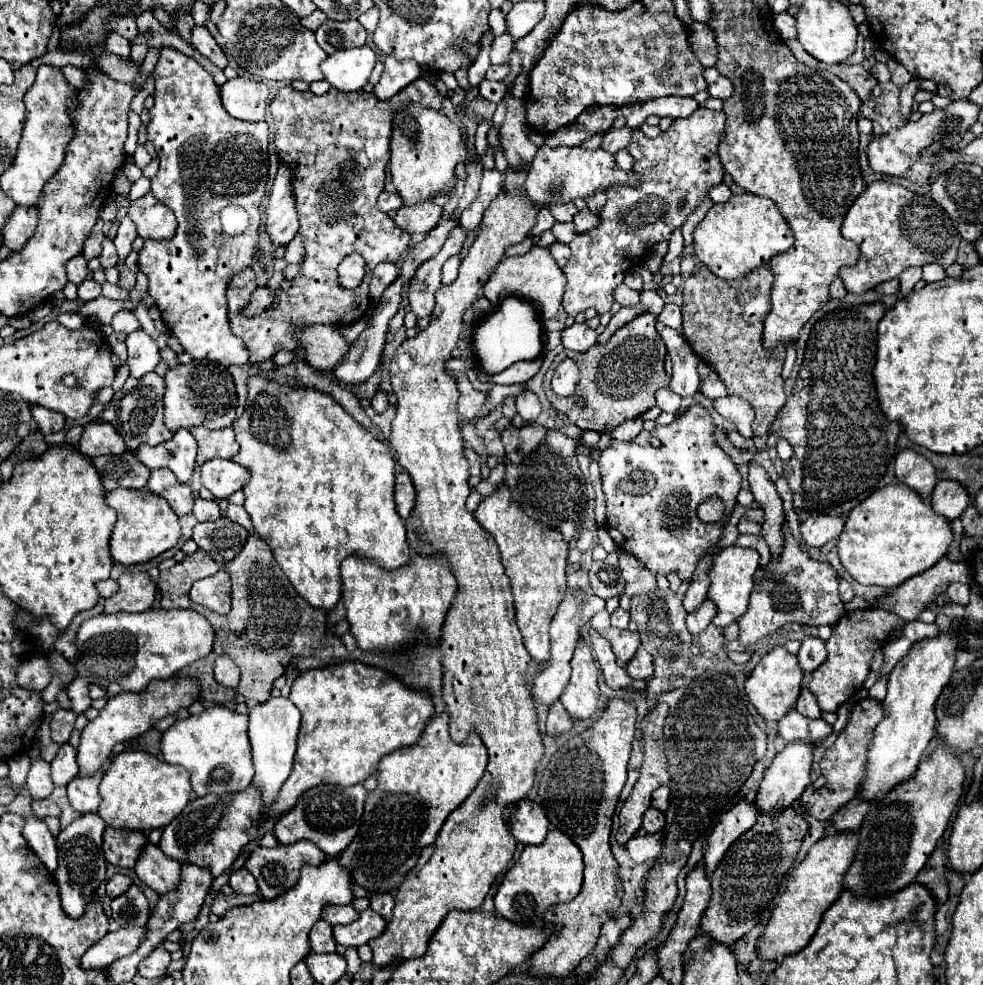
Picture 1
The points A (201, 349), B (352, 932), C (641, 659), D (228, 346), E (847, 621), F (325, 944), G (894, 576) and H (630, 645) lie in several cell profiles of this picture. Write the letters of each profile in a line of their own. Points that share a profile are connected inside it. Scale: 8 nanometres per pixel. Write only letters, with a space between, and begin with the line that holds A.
A D
B
C
E
F
G
H

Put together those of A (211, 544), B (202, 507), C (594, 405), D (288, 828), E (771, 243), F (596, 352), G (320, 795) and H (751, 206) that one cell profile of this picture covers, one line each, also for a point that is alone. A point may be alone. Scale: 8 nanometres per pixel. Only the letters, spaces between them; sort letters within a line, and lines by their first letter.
A
B
C F
D G
E H

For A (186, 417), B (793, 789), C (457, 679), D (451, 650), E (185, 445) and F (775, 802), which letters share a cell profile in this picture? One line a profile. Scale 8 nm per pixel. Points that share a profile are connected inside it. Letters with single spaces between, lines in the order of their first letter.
A
B F
C D
E

